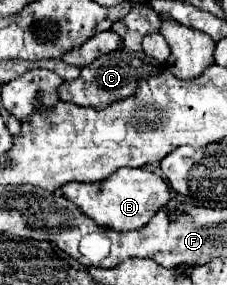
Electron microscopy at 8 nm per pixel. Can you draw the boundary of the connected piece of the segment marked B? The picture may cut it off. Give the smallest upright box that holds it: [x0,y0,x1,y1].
[61,168,169,232]

